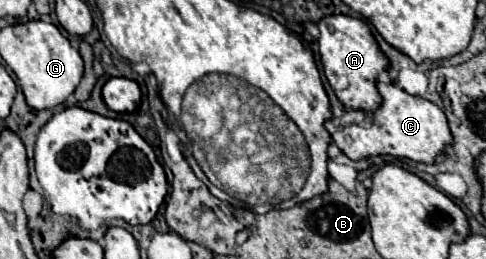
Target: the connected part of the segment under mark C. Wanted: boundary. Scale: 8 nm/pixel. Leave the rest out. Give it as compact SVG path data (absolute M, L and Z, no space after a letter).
M378 77L376 89L382 97L382 103L376 111L370 113L350 109L344 111L342 117L332 117L324 123L332 141L350 159L392 155L392 157L408 157L418 163L434 163L434 157L442 151L446 143L450 143L450 127L444 111L432 101L406 93L386 77Z

